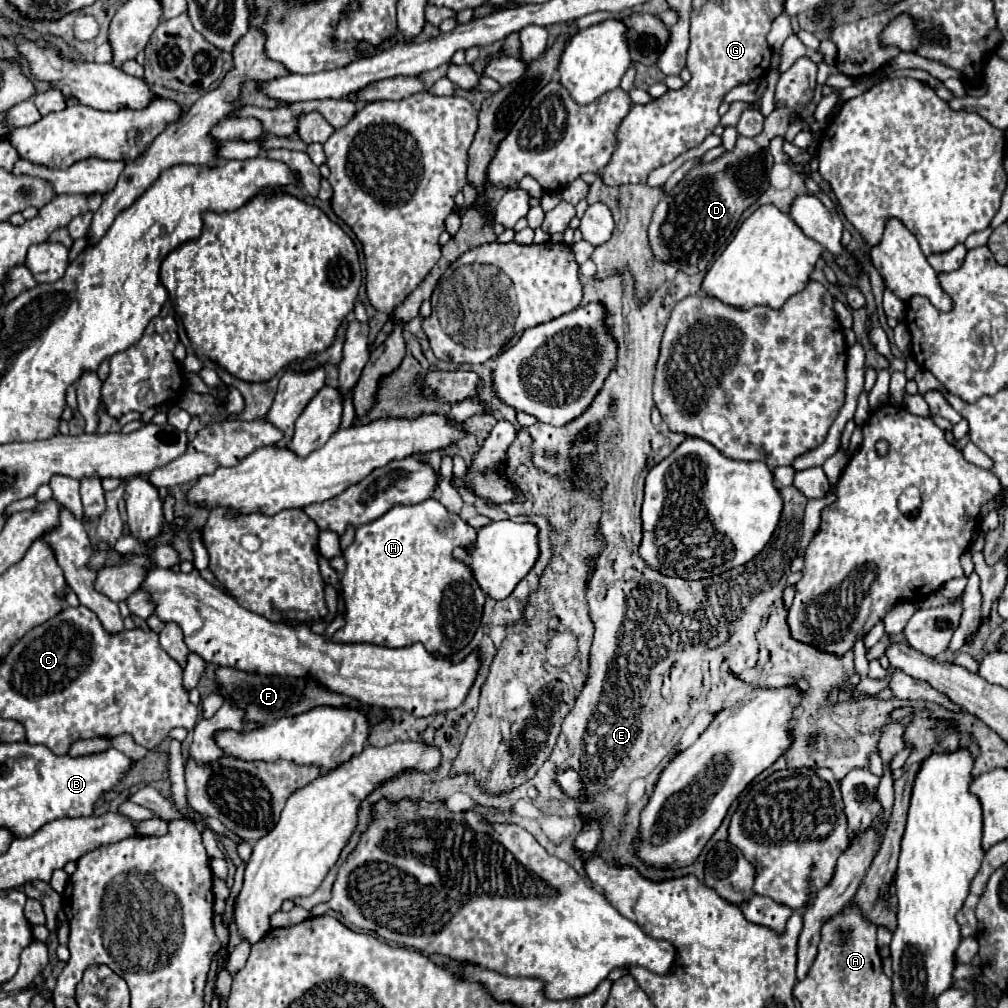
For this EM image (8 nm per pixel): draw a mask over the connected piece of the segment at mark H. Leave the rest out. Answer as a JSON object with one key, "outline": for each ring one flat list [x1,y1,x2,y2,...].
{"outline":[[434,498,416,506,394,506,382,518,358,526,354,542,344,552,346,570,340,578,346,600,346,624,334,632,332,642,364,642,386,648,420,642,436,658,452,658,458,650,466,648,480,626,486,594,476,584,468,566,452,558,452,550,456,546,470,546,474,538,476,530,460,516,452,516]]}

